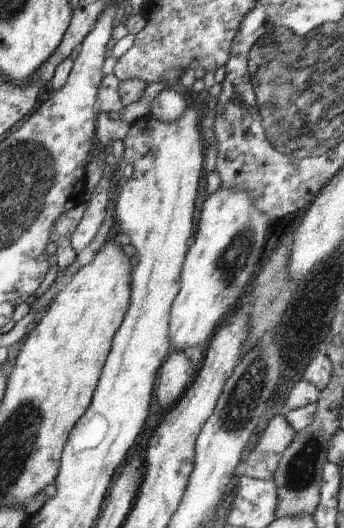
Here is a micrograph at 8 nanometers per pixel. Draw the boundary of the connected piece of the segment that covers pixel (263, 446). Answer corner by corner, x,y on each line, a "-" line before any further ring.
284,416
274,417
264,427
257,446
249,453
239,473
259,480
273,477
282,454
296,437
296,431
290,427
290,423
284,419

